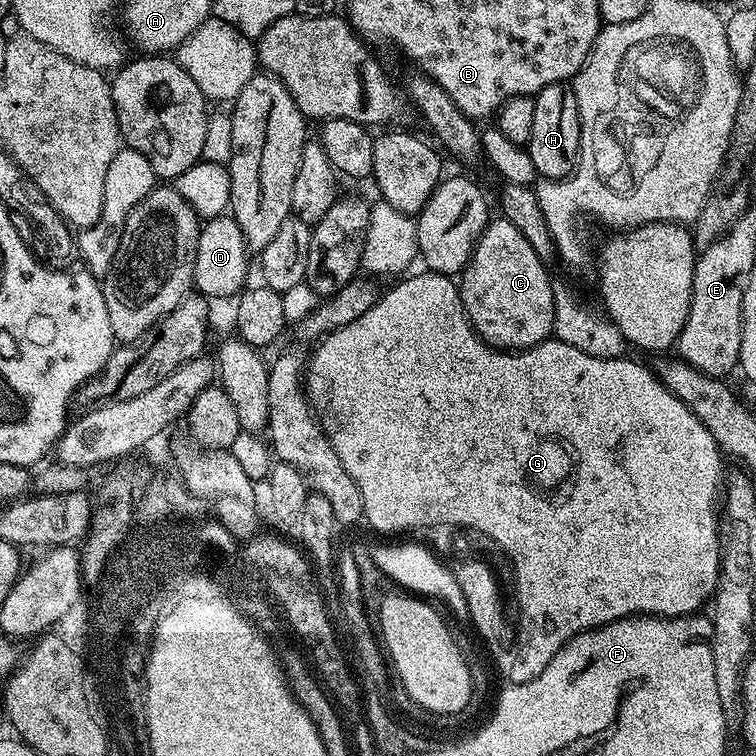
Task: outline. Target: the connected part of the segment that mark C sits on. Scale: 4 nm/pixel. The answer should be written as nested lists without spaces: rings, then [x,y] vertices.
[[[503,218],[489,219],[468,265],[458,276],[462,306],[472,328],[493,348],[533,348],[553,335],[556,292],[545,261],[534,254],[534,246]]]

